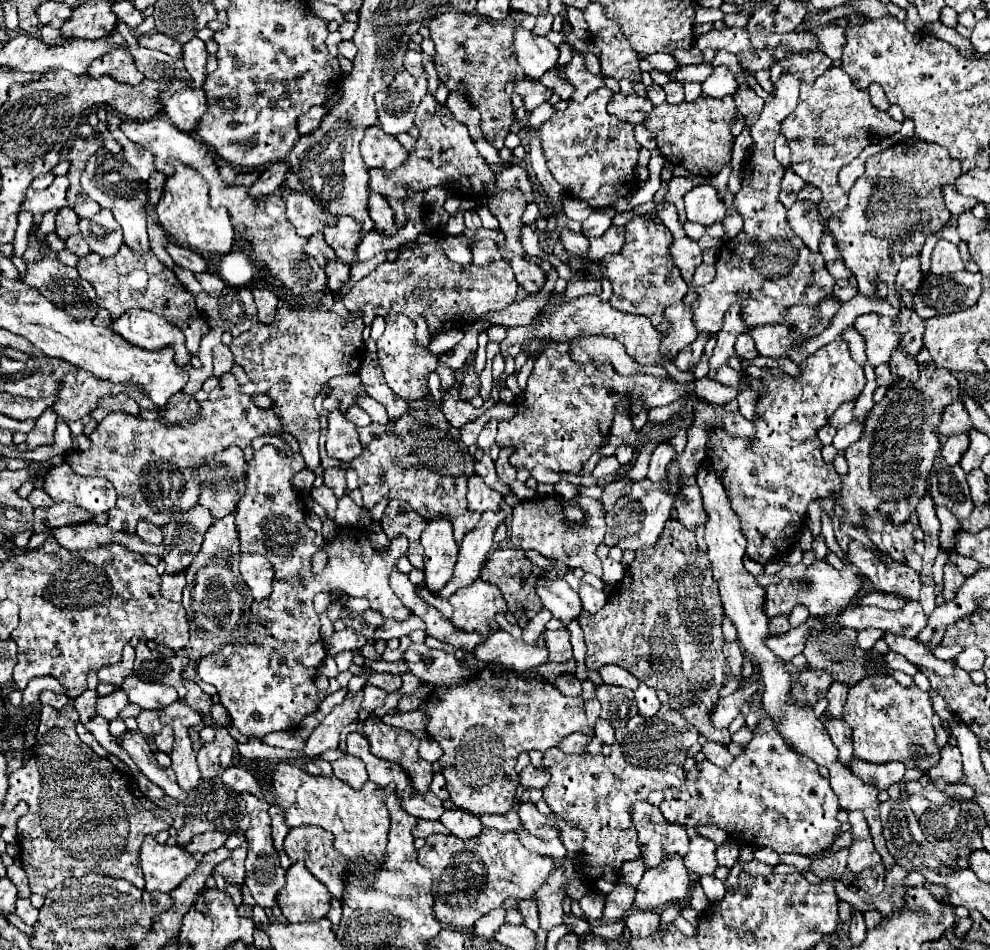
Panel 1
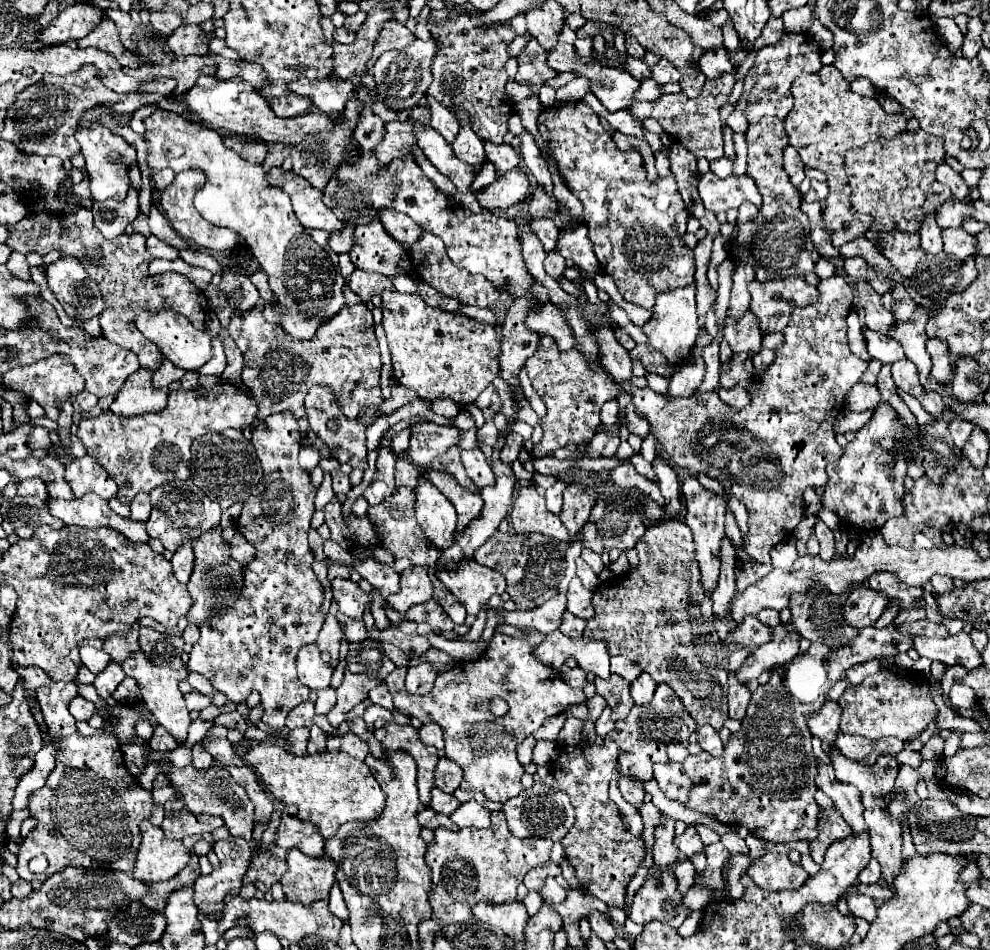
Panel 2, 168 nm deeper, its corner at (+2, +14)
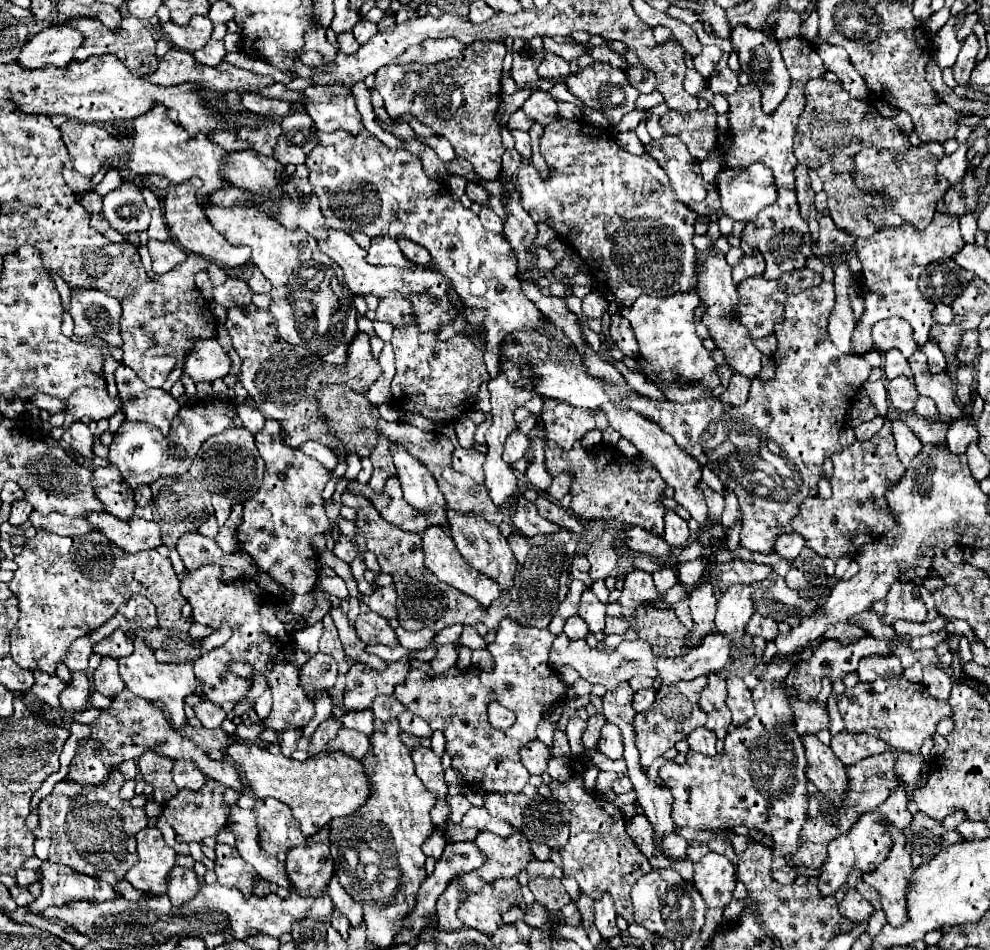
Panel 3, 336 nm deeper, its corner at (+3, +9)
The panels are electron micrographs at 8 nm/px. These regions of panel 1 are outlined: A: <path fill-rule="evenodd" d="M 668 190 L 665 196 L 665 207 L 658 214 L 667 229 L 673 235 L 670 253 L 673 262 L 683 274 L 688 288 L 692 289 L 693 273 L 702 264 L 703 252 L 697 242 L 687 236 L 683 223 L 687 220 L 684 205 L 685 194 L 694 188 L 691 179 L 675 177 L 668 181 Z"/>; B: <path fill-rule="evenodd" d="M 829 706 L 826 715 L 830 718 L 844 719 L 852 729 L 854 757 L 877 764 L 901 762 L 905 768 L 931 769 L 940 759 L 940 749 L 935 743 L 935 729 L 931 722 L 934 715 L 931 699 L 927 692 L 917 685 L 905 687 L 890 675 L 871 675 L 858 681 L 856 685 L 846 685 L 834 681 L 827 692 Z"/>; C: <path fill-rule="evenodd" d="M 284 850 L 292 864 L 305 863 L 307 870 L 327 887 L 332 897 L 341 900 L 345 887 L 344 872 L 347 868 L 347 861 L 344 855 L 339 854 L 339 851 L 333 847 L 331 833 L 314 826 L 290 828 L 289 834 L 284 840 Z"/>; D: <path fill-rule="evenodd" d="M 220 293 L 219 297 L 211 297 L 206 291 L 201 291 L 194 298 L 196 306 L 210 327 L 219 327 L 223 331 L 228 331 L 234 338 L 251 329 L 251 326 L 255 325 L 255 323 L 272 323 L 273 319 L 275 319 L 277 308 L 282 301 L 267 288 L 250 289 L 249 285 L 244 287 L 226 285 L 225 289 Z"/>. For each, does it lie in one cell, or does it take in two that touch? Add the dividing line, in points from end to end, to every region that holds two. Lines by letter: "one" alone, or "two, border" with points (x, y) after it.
A: two, border (665, 203), (670, 202), (674, 206), (677, 213), (676, 216), (682, 223)
B: two, border (850, 686), (842, 706), (841, 714), (843, 718)
C: one
D: two, border (251, 289), (254, 305), (258, 321)

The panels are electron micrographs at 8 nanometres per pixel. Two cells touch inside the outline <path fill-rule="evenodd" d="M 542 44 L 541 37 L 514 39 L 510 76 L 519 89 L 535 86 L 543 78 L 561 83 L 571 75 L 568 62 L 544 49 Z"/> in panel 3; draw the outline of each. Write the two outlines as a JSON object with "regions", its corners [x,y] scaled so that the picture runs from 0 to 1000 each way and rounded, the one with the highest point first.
{"regions":[[[[546,39],[519,41],[519,61],[515,80],[524,94],[540,91],[546,84],[542,74],[551,59],[547,46]]],[[[548,52],[551,59],[548,65],[543,69],[543,80],[549,84],[562,84],[564,87],[574,82],[576,77],[575,67],[568,60],[558,57]]]]}

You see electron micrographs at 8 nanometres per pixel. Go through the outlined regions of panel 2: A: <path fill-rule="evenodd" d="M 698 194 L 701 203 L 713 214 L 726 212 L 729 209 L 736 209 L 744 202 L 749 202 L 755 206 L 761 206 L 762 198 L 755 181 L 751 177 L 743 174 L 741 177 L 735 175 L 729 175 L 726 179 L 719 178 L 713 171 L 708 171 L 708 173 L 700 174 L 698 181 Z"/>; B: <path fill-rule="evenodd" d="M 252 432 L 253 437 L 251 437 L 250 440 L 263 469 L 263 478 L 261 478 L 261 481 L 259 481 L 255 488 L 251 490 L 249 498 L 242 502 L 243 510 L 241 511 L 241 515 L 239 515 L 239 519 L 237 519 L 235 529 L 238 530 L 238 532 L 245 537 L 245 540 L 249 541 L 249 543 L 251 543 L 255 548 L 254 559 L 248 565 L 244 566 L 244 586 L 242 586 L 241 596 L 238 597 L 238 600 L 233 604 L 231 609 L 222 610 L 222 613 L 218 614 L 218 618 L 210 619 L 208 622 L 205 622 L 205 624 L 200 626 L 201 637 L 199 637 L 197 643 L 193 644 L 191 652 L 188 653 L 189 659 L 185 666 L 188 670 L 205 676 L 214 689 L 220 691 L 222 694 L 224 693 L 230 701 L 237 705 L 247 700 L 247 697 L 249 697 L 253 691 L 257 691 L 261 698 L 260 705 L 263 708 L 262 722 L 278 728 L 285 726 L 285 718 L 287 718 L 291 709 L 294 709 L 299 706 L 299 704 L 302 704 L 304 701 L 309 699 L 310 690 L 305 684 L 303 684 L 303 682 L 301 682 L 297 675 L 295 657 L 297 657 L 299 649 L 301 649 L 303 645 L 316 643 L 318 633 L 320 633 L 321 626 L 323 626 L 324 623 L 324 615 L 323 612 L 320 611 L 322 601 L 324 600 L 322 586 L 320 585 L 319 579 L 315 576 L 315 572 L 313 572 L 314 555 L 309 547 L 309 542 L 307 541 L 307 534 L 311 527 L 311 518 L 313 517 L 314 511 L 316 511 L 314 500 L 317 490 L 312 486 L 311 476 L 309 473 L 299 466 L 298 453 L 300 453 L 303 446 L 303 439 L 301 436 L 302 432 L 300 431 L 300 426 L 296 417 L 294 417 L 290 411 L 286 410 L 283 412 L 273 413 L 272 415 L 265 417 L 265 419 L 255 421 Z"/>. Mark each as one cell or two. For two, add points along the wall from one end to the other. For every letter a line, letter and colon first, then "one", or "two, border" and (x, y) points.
A: one
B: one

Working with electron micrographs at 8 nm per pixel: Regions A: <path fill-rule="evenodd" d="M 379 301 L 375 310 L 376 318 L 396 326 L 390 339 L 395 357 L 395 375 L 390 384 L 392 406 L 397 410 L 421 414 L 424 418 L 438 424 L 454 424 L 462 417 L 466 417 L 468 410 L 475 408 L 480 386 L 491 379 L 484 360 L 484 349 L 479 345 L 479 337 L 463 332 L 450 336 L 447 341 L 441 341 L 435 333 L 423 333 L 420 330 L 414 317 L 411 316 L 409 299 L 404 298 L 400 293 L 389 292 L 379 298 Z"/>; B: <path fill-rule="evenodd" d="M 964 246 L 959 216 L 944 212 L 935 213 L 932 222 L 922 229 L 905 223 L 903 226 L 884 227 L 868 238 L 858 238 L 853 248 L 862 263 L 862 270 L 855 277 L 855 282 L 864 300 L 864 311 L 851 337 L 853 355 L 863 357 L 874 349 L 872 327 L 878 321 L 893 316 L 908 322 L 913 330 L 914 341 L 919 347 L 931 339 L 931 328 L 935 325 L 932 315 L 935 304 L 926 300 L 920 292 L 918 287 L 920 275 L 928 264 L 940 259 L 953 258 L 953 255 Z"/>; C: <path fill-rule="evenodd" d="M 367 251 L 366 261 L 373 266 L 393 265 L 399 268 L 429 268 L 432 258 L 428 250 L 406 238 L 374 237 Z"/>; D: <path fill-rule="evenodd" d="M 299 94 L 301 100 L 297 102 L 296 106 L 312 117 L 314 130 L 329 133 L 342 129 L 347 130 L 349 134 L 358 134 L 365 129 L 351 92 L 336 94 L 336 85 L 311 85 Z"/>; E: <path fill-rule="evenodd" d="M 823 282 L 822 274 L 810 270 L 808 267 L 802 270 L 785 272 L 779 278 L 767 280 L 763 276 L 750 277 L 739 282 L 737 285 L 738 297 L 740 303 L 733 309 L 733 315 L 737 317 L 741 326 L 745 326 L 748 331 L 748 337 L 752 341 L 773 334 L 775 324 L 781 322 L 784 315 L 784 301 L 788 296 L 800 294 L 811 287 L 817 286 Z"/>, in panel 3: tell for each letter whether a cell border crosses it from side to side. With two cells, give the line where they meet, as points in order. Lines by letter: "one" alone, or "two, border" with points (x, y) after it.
A: one
B: one
C: two, border (397, 240), (401, 253), (415, 266)
D: one
E: one

